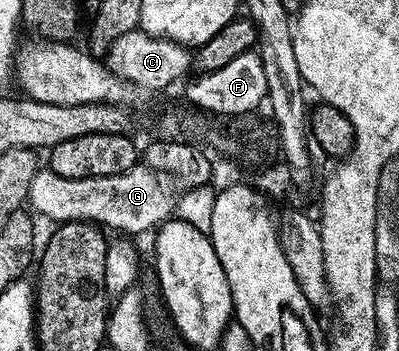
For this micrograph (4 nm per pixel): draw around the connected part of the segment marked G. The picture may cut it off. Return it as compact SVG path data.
M138 162L130 170L122 174L99 175L98 178L70 179L56 174L51 168L44 166L37 169L33 176L27 201L40 214L56 224L70 220L87 220L95 222L107 229L114 228L117 233L137 236L142 232L153 231L158 225L171 219L177 209L178 191L177 181L164 171L158 171L144 162Z

